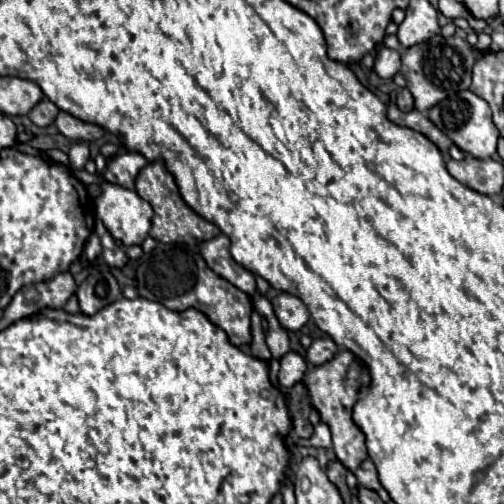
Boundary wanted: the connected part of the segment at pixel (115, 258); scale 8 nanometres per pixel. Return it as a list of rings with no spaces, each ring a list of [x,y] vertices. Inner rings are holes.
[[[97,229],[95,231],[99,237],[101,237],[101,245],[103,245],[103,253],[101,253],[101,257],[105,259],[105,263],[109,265],[109,267],[117,267],[117,269],[121,269],[129,259],[127,259],[127,253],[121,249],[121,247],[117,247],[117,243],[113,241],[113,237],[109,235],[109,231],[105,231],[105,229]]]

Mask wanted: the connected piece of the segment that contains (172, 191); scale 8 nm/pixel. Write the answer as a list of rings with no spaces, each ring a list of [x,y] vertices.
[[[157,159],[157,161],[151,161],[147,163],[137,179],[135,179],[135,189],[137,193],[147,201],[151,203],[153,211],[155,211],[155,217],[153,217],[153,227],[151,227],[151,237],[161,241],[161,243],[185,243],[185,245],[197,245],[197,243],[203,243],[207,239],[213,239],[217,237],[221,231],[217,225],[205,221],[203,217],[199,217],[189,205],[185,205],[185,201],[181,199],[179,195],[179,189],[175,185],[175,179],[173,175],[165,169],[163,161]]]

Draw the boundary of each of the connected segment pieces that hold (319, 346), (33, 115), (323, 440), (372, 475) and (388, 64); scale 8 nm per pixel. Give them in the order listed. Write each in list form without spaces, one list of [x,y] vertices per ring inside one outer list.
[[[331,337],[315,339],[313,345],[311,345],[309,351],[307,351],[307,361],[313,363],[313,365],[323,365],[323,363],[327,363],[335,353],[337,353],[337,345],[333,343]]]
[[[43,99],[39,105],[35,105],[35,107],[31,109],[29,119],[31,119],[37,127],[49,127],[49,125],[55,121],[57,113],[59,113],[57,105],[51,103],[49,99]]]
[[[319,422],[315,426],[315,432],[312,435],[312,438],[307,440],[298,439],[296,444],[299,446],[329,449],[332,447],[330,429],[325,423]]]
[[[367,459],[367,461],[361,463],[361,467],[355,471],[355,477],[357,477],[357,481],[359,481],[361,487],[373,489],[373,491],[381,489],[381,483],[377,479],[377,469],[375,469],[375,465],[373,465],[371,459]]]
[[[383,47],[377,57],[375,57],[375,73],[383,79],[393,77],[397,71],[401,69],[401,61],[399,61],[399,53],[395,49]]]

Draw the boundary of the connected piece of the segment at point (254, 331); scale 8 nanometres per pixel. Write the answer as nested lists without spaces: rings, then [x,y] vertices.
[[[253,311],[253,315],[251,315],[251,337],[253,337],[251,353],[255,357],[263,359],[263,361],[269,361],[271,359],[271,351],[269,351],[269,347],[265,343],[265,331],[261,327],[261,315],[257,311]]]

